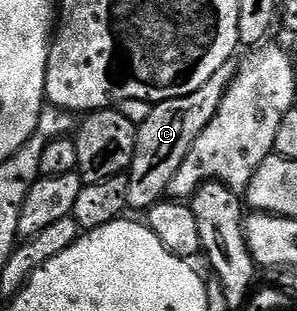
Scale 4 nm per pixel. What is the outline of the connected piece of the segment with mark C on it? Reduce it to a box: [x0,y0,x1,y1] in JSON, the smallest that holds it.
[127,61,239,212]

